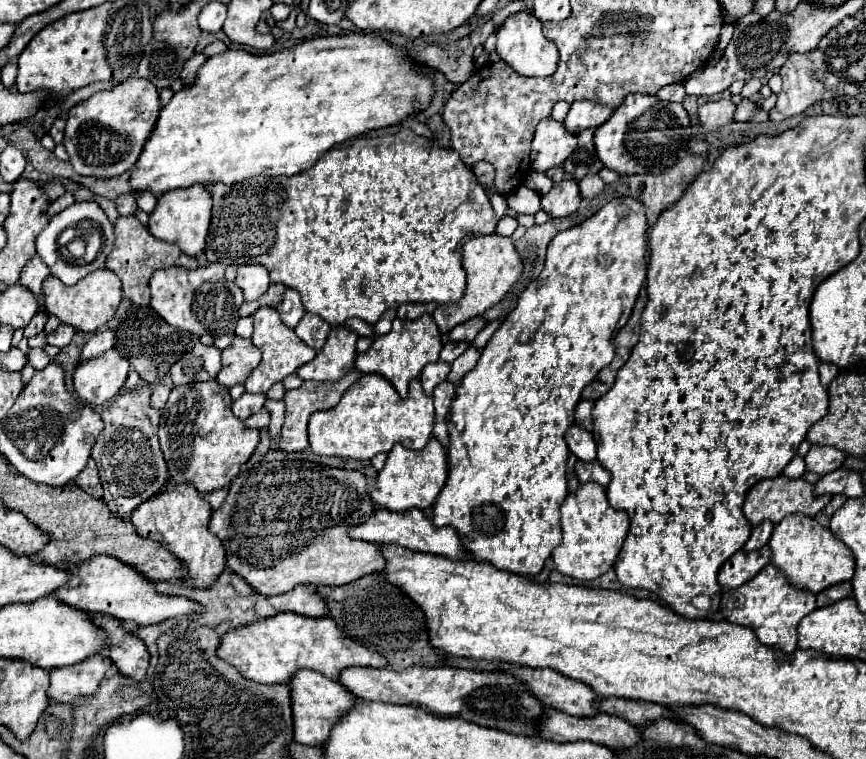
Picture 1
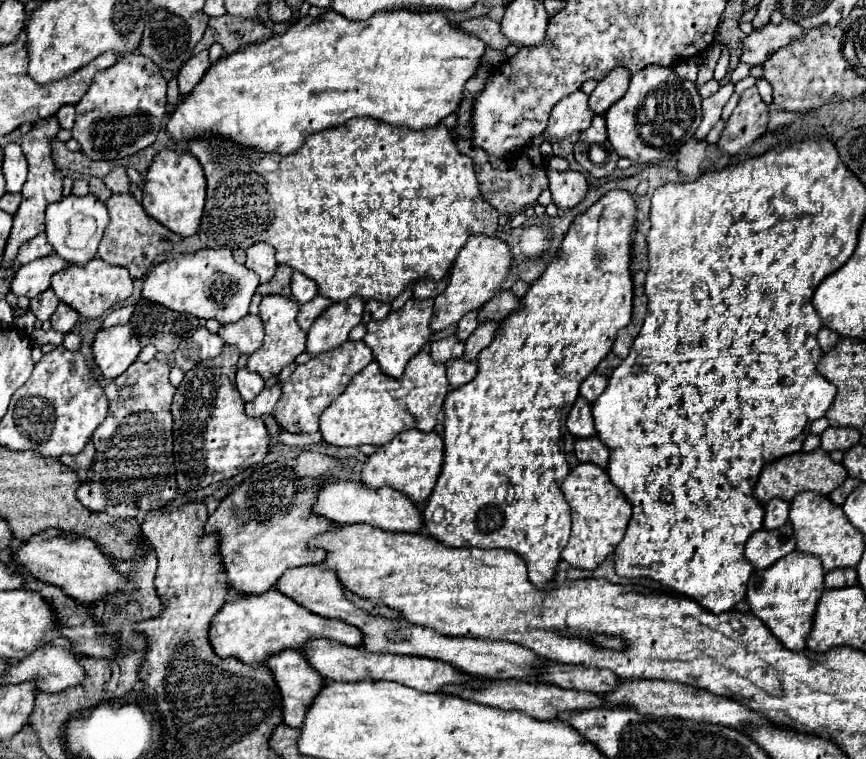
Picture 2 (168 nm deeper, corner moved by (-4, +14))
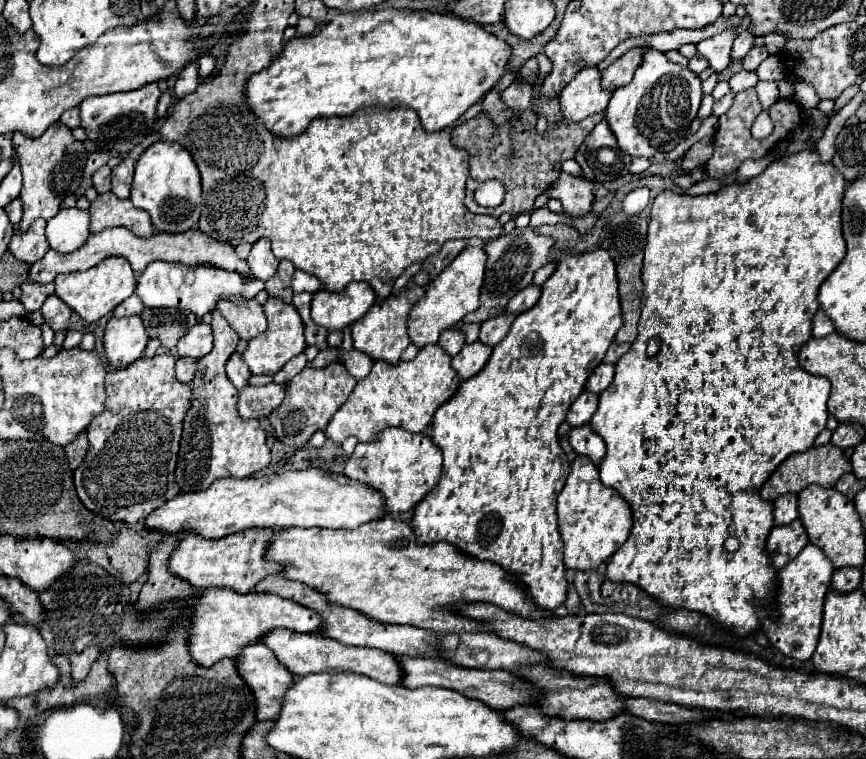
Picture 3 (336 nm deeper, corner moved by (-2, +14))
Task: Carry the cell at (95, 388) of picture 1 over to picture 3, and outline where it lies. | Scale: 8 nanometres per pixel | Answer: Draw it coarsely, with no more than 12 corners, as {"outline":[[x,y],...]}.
{"outline":[[140,315],[112,317],[104,349],[112,367],[142,357],[148,343]]}

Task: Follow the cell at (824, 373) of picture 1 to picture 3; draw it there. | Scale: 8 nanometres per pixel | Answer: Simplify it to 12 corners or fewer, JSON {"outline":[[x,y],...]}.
{"outline":[[822,309],[814,315],[812,335],[834,333],[830,317]]}

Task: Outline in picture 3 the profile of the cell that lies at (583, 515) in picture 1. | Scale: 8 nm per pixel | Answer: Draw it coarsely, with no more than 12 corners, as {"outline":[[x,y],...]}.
{"outline":[[576,457],[558,495],[564,563],[592,571],[630,535],[632,509]]}

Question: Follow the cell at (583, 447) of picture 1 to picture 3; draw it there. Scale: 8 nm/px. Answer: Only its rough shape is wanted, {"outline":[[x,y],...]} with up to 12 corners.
{"outline":[[582,391],[568,409],[572,427],[586,425],[598,407],[598,393]]}

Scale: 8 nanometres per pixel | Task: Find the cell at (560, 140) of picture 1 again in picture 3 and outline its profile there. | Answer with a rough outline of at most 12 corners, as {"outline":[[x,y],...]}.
{"outline":[[598,67],[562,89],[566,121],[582,121],[606,109],[610,93],[602,89]]}

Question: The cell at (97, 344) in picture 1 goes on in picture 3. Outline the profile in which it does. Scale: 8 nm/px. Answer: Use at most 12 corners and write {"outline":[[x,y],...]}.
{"outline":[[134,293],[114,309],[116,317],[142,313],[144,303]]}

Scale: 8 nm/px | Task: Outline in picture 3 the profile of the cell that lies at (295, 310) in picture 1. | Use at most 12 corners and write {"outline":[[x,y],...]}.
{"outline":[[304,271],[294,273],[292,291],[316,293],[320,279]]}

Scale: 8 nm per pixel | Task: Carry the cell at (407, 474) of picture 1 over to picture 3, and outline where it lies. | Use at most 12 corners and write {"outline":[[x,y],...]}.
{"outline":[[390,427],[358,443],[344,475],[414,509],[438,483],[442,453]]}

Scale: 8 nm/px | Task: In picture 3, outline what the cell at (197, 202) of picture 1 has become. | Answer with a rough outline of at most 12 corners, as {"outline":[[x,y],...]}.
{"outline":[[152,143],[130,201],[156,231],[200,219],[198,167],[182,145]]}

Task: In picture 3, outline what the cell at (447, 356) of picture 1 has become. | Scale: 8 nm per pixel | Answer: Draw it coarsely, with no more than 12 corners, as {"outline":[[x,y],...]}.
{"outline":[[512,229],[484,245],[482,301],[466,323],[502,313],[548,263],[552,237]]}

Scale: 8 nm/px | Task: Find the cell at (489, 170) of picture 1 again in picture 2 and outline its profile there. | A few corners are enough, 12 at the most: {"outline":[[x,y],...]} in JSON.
{"outline":[[460,141],[476,169],[482,197],[518,215],[548,187],[546,167],[522,177],[494,169],[488,153]]}

